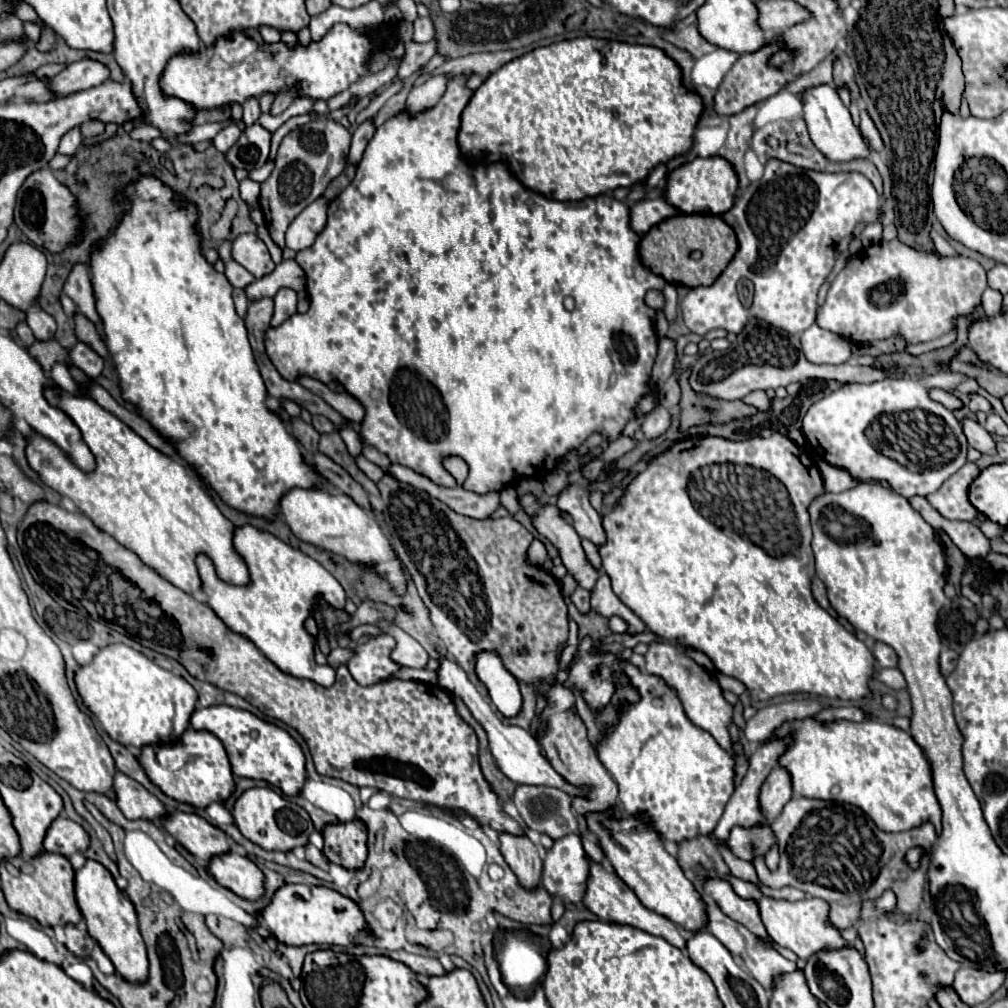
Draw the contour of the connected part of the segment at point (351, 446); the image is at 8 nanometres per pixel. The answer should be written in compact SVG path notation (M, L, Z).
M345 427L345 429L339 431L339 433L341 433L341 437L343 437L343 441L345 441L347 449L349 449L349 453L351 453L353 457L359 457L359 455L361 455L361 439L359 439L359 435L357 435L351 427Z

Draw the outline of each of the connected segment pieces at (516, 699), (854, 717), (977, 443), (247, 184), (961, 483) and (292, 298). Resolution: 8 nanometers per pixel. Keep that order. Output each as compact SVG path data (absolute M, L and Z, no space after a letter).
M483 651L477 655L477 675L489 689L489 697L497 711L505 717L515 717L521 709L521 693L515 677L503 667L495 653Z
M843 707L843 709L823 709L821 715L813 715L819 721L863 721L865 713L857 707Z
M965 419L965 421L963 421L963 433L967 435L969 445L975 447L977 451L981 451L981 453L985 453L985 455L997 455L993 437L991 437L991 435L985 431L985 427L981 427L977 421Z
M253 179L241 181L241 197L243 197L249 205L257 205L257 203L259 203L259 183L253 181Z
M971 461L957 471L957 475L951 475L935 493L927 495L925 499L945 517L945 519L957 519L957 521L973 521L977 517L977 509L967 499L967 487L971 481L979 475L979 467Z
M281 289L273 299L275 299L275 315L271 319L271 327L277 327L297 311L297 293L293 289Z

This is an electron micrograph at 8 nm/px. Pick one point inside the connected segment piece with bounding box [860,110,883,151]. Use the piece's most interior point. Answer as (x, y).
(867, 127)

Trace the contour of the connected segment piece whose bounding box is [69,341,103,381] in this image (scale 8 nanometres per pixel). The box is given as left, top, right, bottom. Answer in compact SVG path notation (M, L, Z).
M77 343L69 355L69 363L77 365L79 369L85 371L85 375L95 381L99 375L101 375L101 369L103 369L103 359L101 355L97 355L87 343Z

